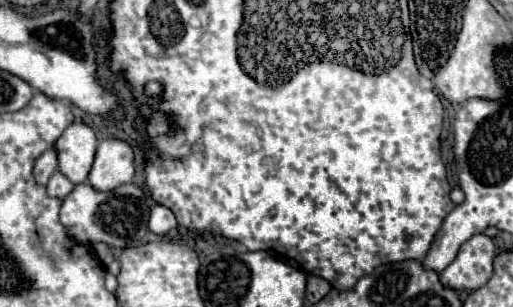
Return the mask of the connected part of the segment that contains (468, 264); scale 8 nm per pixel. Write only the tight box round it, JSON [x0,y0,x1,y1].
[440,234,496,290]

